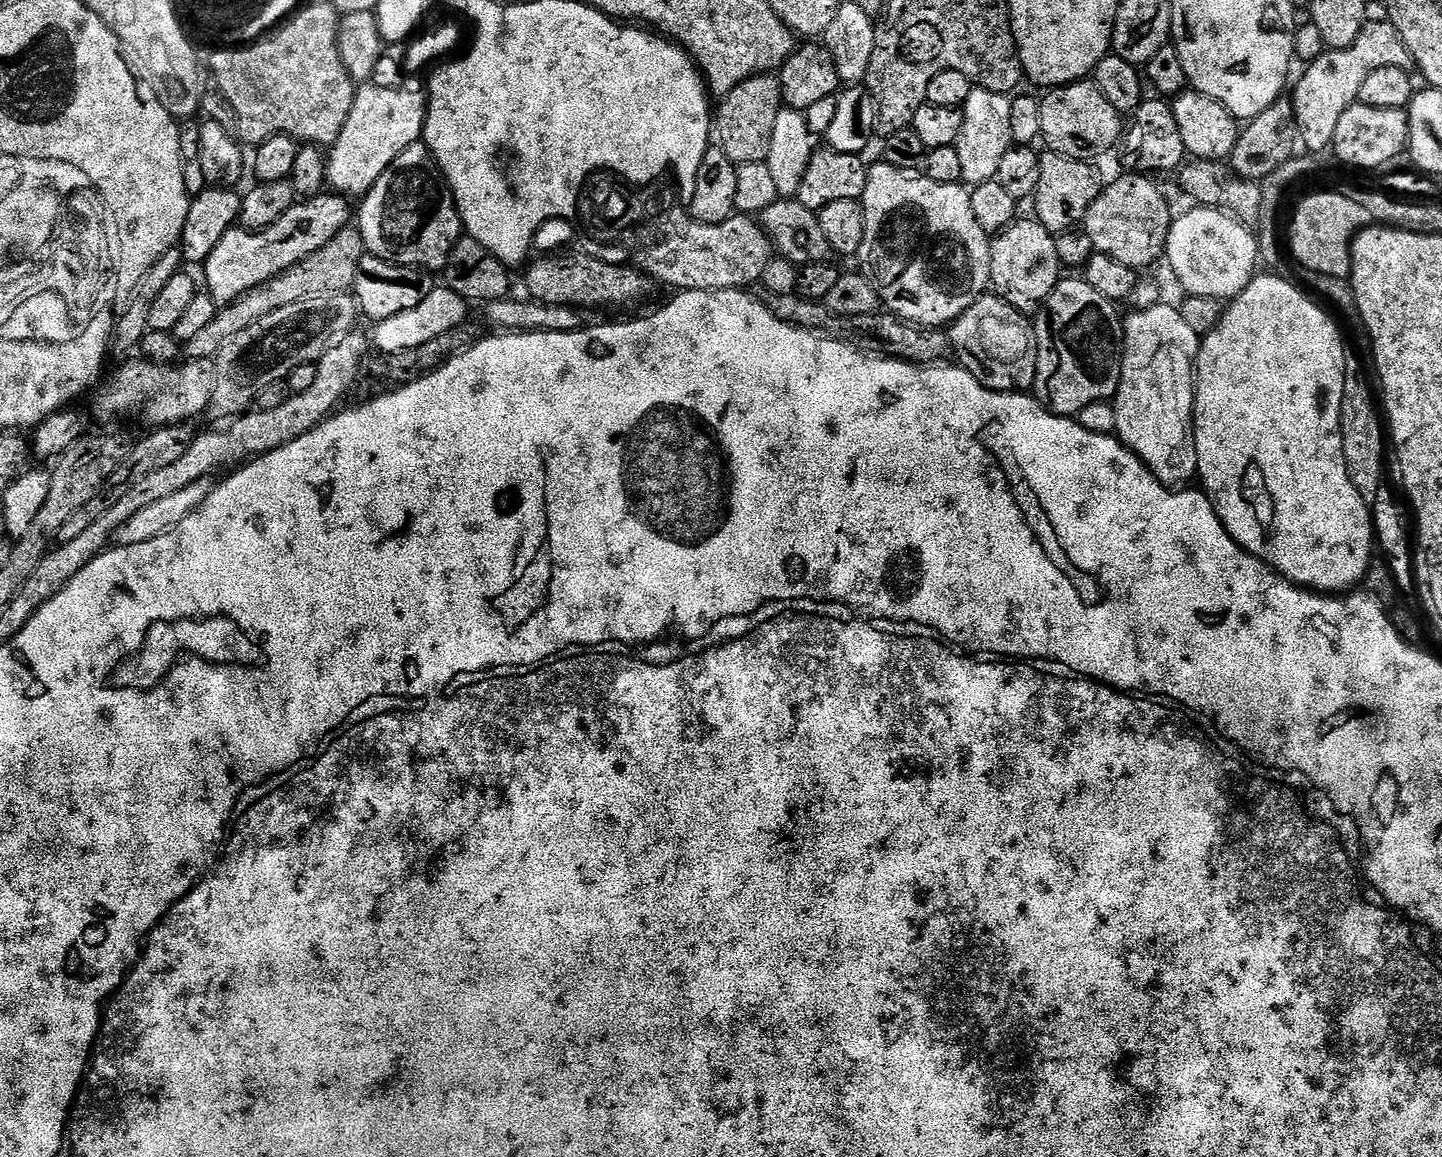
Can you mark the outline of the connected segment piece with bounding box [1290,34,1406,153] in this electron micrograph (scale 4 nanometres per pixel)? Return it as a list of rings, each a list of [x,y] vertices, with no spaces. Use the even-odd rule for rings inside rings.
[[[1389,34],[1380,45],[1374,41],[1361,39],[1352,45],[1351,48],[1333,48],[1325,50],[1317,60],[1311,61],[1308,68],[1300,76],[1300,81],[1296,84],[1296,89],[1290,92],[1290,99],[1294,106],[1296,115],[1296,127],[1299,139],[1303,147],[1309,153],[1327,152],[1332,147],[1334,130],[1338,127],[1338,122],[1342,119],[1342,114],[1351,104],[1357,103],[1362,90],[1362,82],[1370,70],[1378,70],[1382,66],[1400,64],[1405,55],[1406,49],[1395,34]]]

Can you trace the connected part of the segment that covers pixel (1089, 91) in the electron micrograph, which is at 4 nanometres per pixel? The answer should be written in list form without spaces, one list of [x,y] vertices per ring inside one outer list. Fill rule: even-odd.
[[[1087,79],[1078,80],[1075,84],[1064,84],[1061,88],[1054,88],[1043,93],[1040,100],[1040,109],[1042,110],[1042,130],[1040,131],[1043,143],[1048,143],[1047,147],[1053,152],[1069,156],[1075,160],[1095,161],[1095,156],[1104,156],[1112,147],[1119,145],[1122,140],[1122,128],[1120,132],[1120,120],[1122,113],[1114,110],[1110,102],[1098,90],[1095,82],[1089,82]]]

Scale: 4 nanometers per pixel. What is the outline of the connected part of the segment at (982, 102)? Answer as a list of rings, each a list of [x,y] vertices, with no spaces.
[[[973,87],[970,98],[966,98],[962,109],[962,130],[954,145],[958,150],[958,159],[962,162],[962,181],[965,185],[975,186],[996,179],[1002,154],[1006,154],[1006,150],[1013,147],[1010,134],[1011,105],[1012,101],[1007,95],[992,93],[980,87]]]

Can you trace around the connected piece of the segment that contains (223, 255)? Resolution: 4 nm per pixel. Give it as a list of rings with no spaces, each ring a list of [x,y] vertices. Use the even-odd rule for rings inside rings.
[[[321,194],[293,204],[278,222],[260,232],[253,232],[243,226],[230,229],[218,242],[214,254],[202,265],[206,290],[214,298],[218,306],[234,302],[246,290],[254,290],[254,286],[270,282],[270,278],[280,276],[290,266],[305,260],[314,250],[322,250],[330,238],[334,238],[344,228],[349,227],[354,216],[354,208],[340,194]]]

